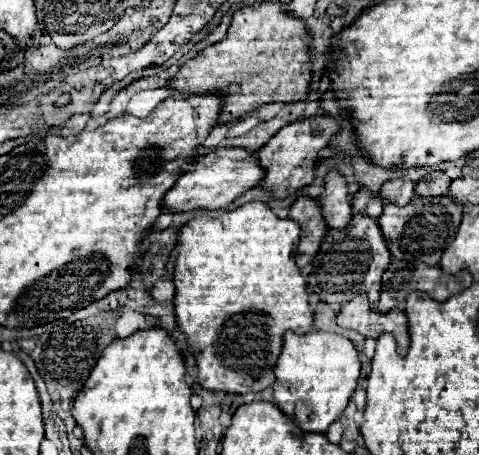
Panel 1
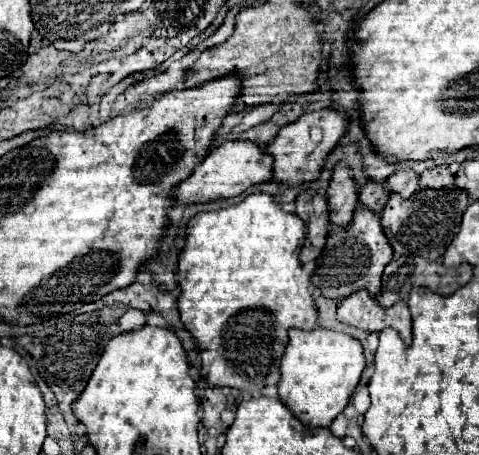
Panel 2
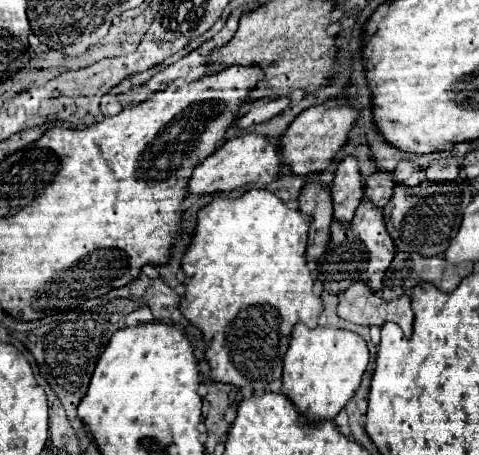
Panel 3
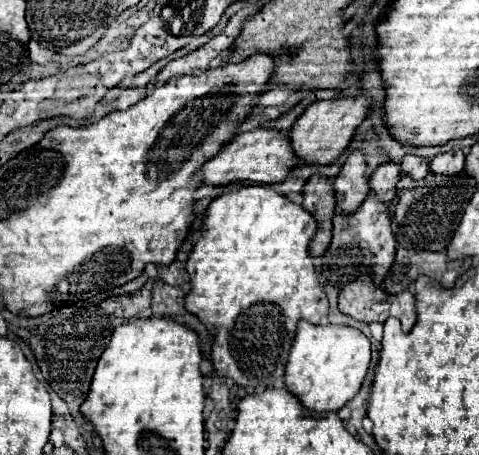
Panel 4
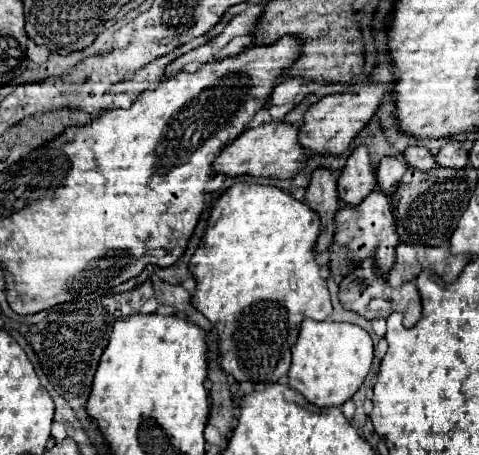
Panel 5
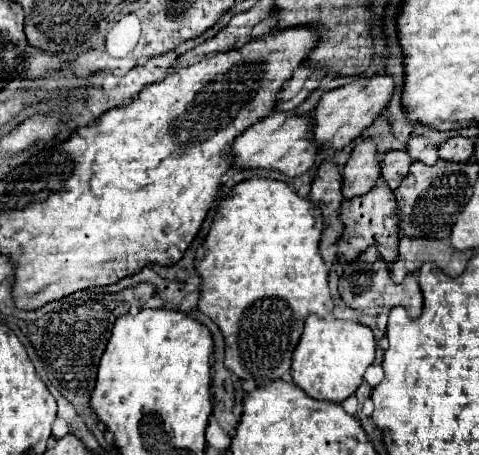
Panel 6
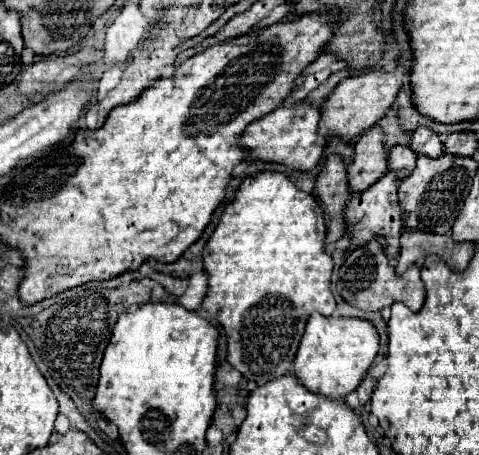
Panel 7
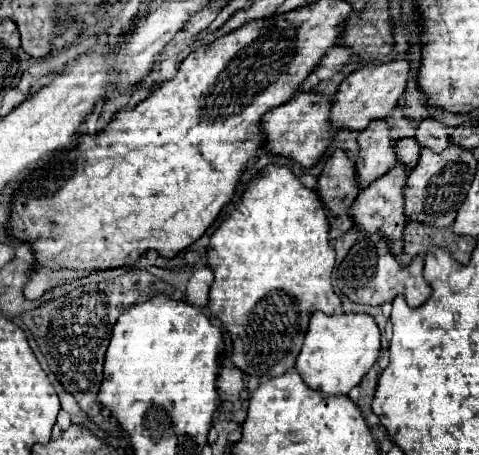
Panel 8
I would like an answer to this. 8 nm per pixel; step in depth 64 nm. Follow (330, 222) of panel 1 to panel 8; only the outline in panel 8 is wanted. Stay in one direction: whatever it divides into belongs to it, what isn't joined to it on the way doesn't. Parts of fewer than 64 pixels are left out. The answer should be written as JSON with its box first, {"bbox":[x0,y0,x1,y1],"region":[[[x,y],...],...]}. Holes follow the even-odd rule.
{"bbox":[356,120,396,188],"region":[[[374,120],[358,134],[360,152],[356,160],[356,180],[360,180],[360,188],[366,188],[396,166],[396,152],[388,132],[390,130],[384,120]]]}

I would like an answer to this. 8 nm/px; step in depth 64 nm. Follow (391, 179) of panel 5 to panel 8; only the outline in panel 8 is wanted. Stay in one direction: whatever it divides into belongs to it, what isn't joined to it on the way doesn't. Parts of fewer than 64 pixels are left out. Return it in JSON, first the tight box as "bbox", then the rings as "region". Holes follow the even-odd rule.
{"bbox":[394,138,420,170],"region":[[[406,138],[406,140],[398,140],[394,148],[396,148],[398,164],[402,164],[406,170],[412,170],[420,156],[420,144],[414,138]]]}

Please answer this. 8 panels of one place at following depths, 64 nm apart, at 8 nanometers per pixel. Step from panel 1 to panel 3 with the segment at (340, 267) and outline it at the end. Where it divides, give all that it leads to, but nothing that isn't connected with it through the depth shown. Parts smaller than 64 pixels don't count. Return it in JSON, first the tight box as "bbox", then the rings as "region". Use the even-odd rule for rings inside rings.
{"bbox":[314,198,394,294],"region":[[[364,198],[360,206],[356,208],[356,214],[350,226],[340,224],[340,222],[332,224],[330,244],[318,260],[314,278],[330,294],[342,294],[348,286],[352,286],[352,282],[364,282],[374,292],[378,292],[382,288],[382,276],[388,264],[392,262],[392,258],[394,258],[394,244],[392,244],[390,234],[386,232],[382,210]]]}

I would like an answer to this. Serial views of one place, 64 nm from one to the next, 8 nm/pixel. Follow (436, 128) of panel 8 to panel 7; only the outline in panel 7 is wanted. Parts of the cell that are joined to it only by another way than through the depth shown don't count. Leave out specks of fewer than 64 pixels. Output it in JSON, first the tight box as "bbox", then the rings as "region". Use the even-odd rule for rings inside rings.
{"bbox":[410,128,442,158],"region":[[[418,128],[414,134],[412,134],[412,140],[410,140],[410,148],[416,152],[416,154],[422,154],[422,156],[428,156],[428,158],[436,158],[442,154],[442,138],[436,136],[434,132],[430,132],[428,128]]]}

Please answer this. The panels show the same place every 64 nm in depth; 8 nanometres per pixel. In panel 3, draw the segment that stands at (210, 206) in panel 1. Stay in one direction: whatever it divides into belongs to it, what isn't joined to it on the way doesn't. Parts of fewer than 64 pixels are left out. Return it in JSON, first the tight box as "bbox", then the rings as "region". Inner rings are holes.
{"bbox":[188,134,282,194],"region":[[[244,134],[226,140],[204,164],[196,168],[192,174],[192,180],[188,180],[188,194],[214,194],[214,192],[232,192],[246,184],[258,184],[268,186],[272,180],[276,180],[282,172],[280,164],[280,152],[276,142],[270,142],[264,136],[258,134]]]}

